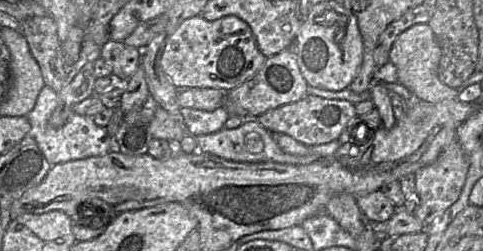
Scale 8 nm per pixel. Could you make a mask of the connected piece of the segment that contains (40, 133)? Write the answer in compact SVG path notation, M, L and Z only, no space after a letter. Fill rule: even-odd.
M44 86L39 92L34 108L26 115L31 125L28 135L35 139L38 147L51 166L118 151L115 137L109 135L106 127L96 125L93 117L73 112L64 126L57 129L51 127L49 125L49 118L58 104L58 94L52 88Z

